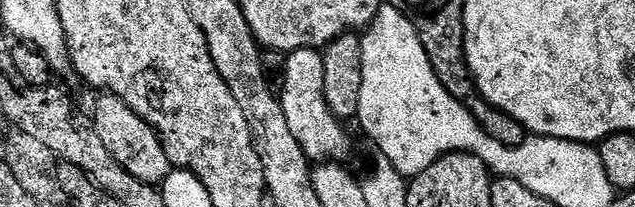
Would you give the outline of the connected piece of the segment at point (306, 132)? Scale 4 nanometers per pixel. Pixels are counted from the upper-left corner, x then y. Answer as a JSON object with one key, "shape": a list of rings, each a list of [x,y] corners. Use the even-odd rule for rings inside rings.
{"shape":[[[300,48],[288,53],[285,62],[285,85],[279,89],[279,99],[283,106],[283,114],[287,114],[287,126],[291,126],[291,134],[295,134],[295,139],[299,141],[299,146],[303,146],[305,155],[310,161],[317,162],[324,158],[329,162],[345,162],[349,151],[353,148],[353,140],[349,137],[348,130],[345,129],[348,127],[338,120],[335,114],[331,114],[327,106],[323,82],[323,55],[318,49]]]}

